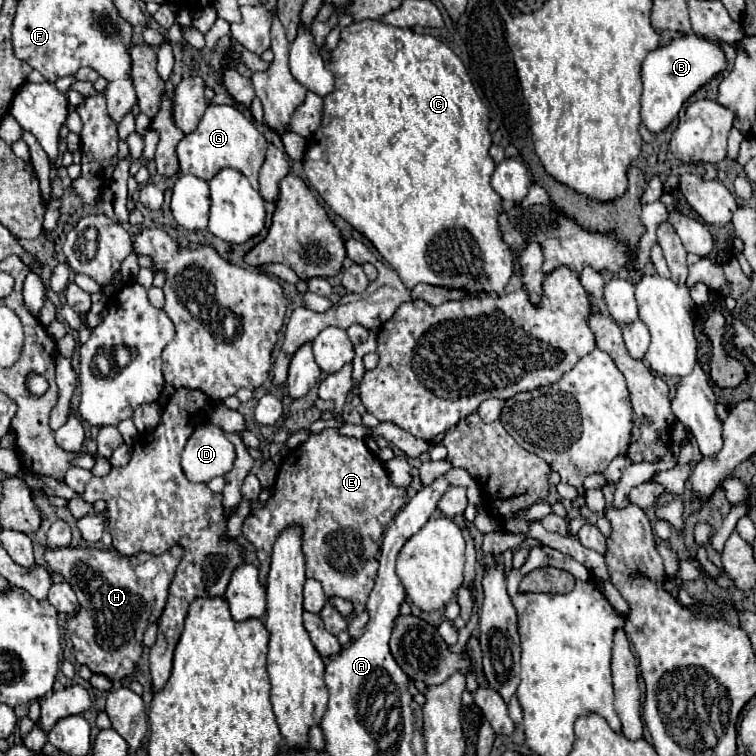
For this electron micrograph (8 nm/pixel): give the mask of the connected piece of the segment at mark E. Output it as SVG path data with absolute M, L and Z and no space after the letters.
M324 429L314 433L306 443L288 451L278 467L278 477L274 483L274 495L266 507L258 507L258 499L252 501L254 515L244 521L244 535L256 547L260 559L260 579L266 585L266 571L270 569L270 547L278 537L282 527L298 523L304 529L304 555L306 555L306 577L322 583L326 599L344 597L354 603L354 615L366 609L368 595L376 581L378 571L378 551L382 547L382 535L386 525L396 517L396 513L406 505L408 493L402 487L394 487L388 479L384 463L366 447L364 441L356 437L344 437L338 429Z

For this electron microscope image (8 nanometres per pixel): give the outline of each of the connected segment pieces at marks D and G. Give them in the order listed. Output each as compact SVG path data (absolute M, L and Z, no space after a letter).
M204 423L190 435L182 453L182 471L190 481L208 483L212 477L226 475L236 459L234 445L226 439L226 433Z
M208 105L196 131L184 135L176 147L182 173L192 173L208 181L222 167L234 167L250 179L250 185L258 189L258 171L266 155L266 137L248 121L236 107L230 105Z

